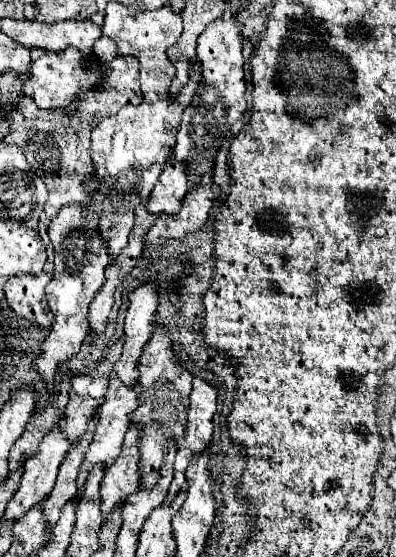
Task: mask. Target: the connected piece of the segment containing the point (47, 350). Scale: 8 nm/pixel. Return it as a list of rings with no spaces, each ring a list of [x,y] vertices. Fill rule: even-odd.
[[[70,204],[60,210],[60,214],[50,222],[48,236],[54,244],[54,274],[52,280],[46,286],[46,300],[54,314],[54,324],[50,330],[50,336],[44,340],[40,356],[34,360],[34,368],[42,376],[46,388],[52,392],[54,388],[54,374],[58,370],[58,364],[64,364],[72,356],[80,352],[82,340],[88,332],[88,308],[96,296],[96,292],[102,288],[104,270],[110,264],[108,252],[98,236],[98,218],[96,214],[84,216],[82,204]]]

